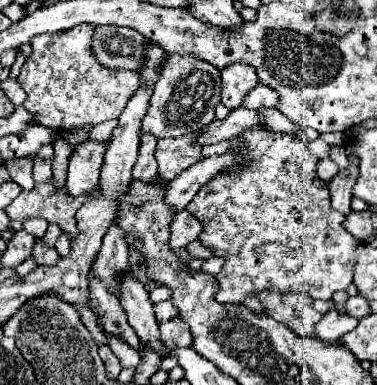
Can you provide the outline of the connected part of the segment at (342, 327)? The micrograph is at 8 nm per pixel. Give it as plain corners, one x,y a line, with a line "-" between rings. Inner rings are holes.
331,309
331,311
325,313
323,319
319,321
315,335
317,335
321,341
335,343
335,341
341,339
341,335
349,333
355,325
357,325
357,319
355,319
355,317
349,317
349,315
343,315
343,313

